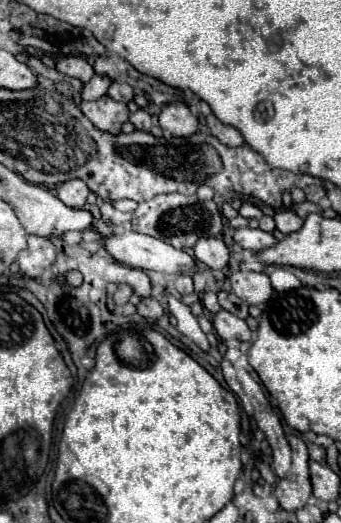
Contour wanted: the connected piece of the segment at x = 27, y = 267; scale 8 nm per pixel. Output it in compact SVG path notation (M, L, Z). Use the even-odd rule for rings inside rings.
M29 235L27 247L19 253L17 263L25 277L39 277L43 269L51 267L55 261L55 247L49 239L39 235Z

